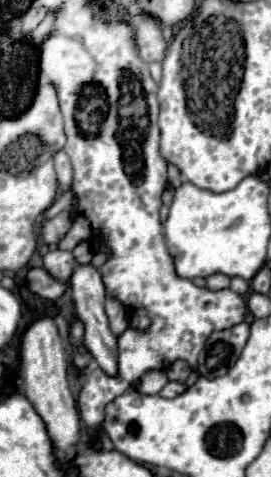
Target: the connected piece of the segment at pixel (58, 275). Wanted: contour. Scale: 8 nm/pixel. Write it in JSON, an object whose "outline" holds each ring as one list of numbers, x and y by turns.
{"outline":[[53,249,47,255,43,255,43,267,59,281,67,281,73,275,73,269,77,267,75,257,71,251]]}

